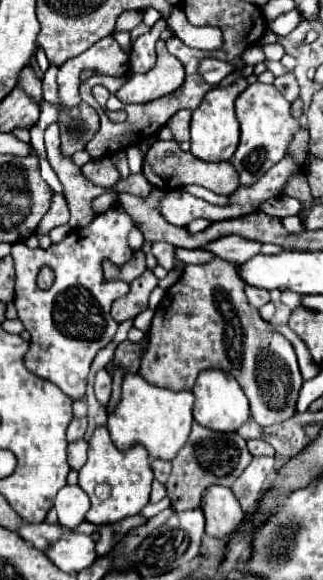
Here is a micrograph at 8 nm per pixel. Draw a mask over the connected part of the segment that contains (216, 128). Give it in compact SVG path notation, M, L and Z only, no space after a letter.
M246 78L234 80L230 86L224 88L212 88L200 102L200 106L192 112L192 122L190 122L190 132L192 132L192 148L190 152L206 162L222 162L232 158L232 150L236 150L238 140L240 140L240 128L236 122L234 114L234 102L240 96L240 92L248 86Z

